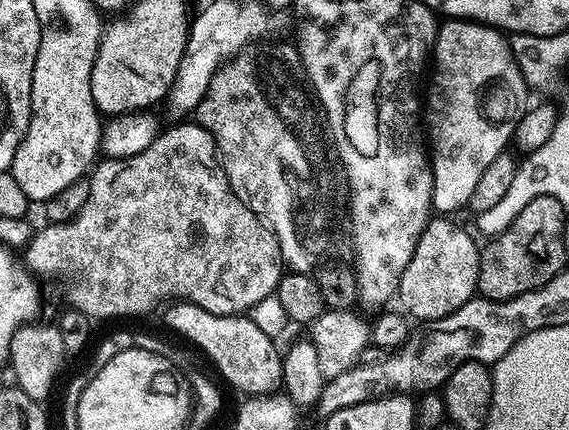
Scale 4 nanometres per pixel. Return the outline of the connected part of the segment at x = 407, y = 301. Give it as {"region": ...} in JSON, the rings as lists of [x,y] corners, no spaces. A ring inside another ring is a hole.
{"region":[[[446,215],[435,216],[416,243],[408,267],[404,267],[398,284],[397,300],[411,318],[425,323],[435,321],[444,315],[452,315],[464,303],[478,293],[478,268],[480,267],[480,245],[470,238],[470,233]]]}

